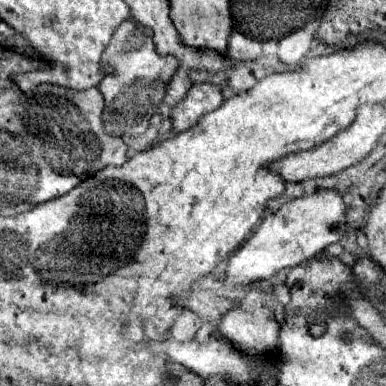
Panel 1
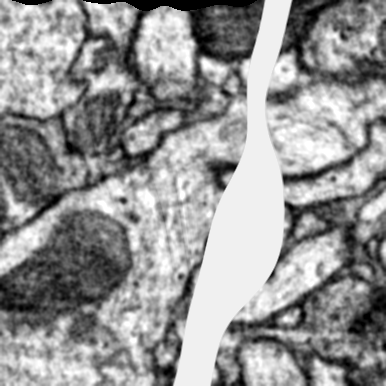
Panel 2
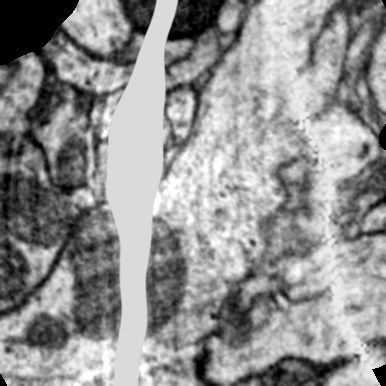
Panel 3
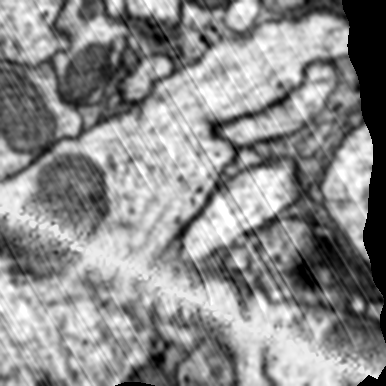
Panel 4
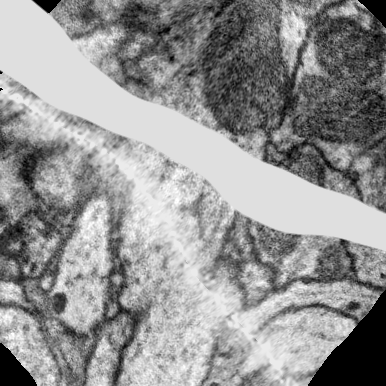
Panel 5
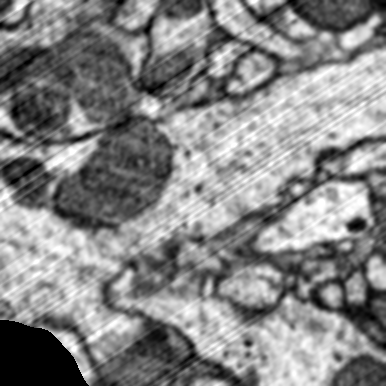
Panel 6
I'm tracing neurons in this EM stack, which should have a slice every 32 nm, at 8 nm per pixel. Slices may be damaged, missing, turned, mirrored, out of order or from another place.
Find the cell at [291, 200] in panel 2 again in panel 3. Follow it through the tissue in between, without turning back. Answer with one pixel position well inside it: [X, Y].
[331, 49]

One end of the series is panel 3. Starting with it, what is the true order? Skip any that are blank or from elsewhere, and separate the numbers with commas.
3, 6, 5, 1, 4, 2

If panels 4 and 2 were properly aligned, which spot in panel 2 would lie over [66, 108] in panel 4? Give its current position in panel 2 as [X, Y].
[74, 160]

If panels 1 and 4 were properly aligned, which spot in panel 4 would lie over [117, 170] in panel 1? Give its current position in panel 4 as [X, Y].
[73, 143]

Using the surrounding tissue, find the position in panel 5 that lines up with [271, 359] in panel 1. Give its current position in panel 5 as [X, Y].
[13, 160]

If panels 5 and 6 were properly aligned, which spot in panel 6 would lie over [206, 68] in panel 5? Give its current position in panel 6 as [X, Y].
[147, 208]

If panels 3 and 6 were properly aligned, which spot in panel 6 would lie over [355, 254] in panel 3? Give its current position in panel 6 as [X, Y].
[293, 311]

